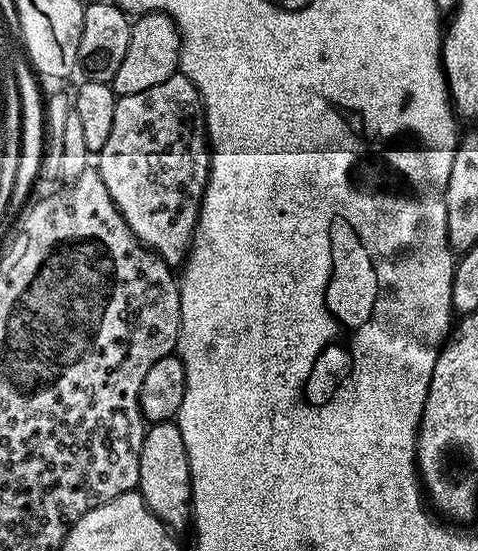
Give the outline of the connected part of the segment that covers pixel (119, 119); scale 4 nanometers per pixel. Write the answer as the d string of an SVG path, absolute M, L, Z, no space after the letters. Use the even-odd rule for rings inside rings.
M177 74L166 78L166 82L158 82L158 86L150 86L150 90L142 90L142 94L126 94L117 99L114 106L114 123L112 123L109 136L106 137L106 146L102 146L102 150L95 157L94 171L106 184L106 190L110 190L110 198L114 198L114 206L122 214L126 226L130 226L133 234L140 239L140 243L144 247L152 249L156 255L161 256L168 265L180 266L188 259L192 247L192 235L196 232L196 223L200 217L200 207L208 185L208 167L210 165L212 165L212 153L208 143L208 129L204 123L204 103L196 87L184 75Z

